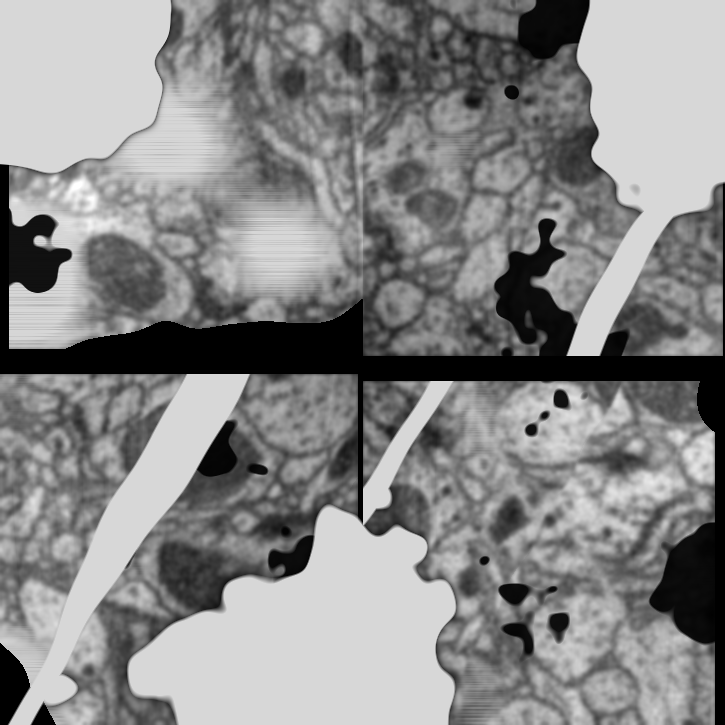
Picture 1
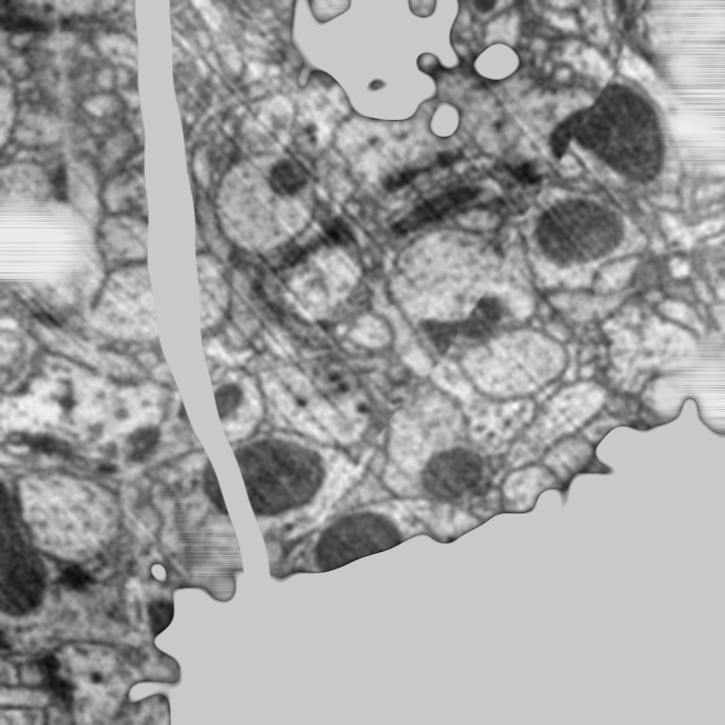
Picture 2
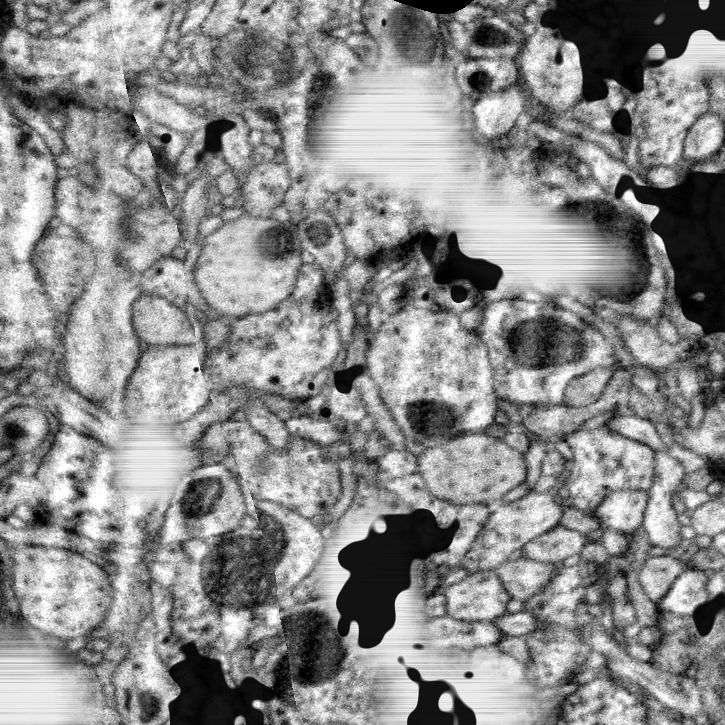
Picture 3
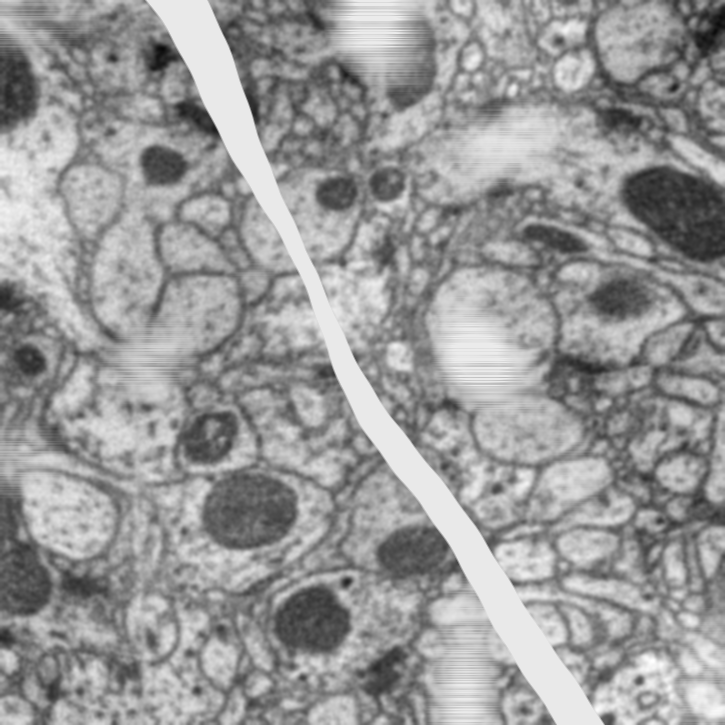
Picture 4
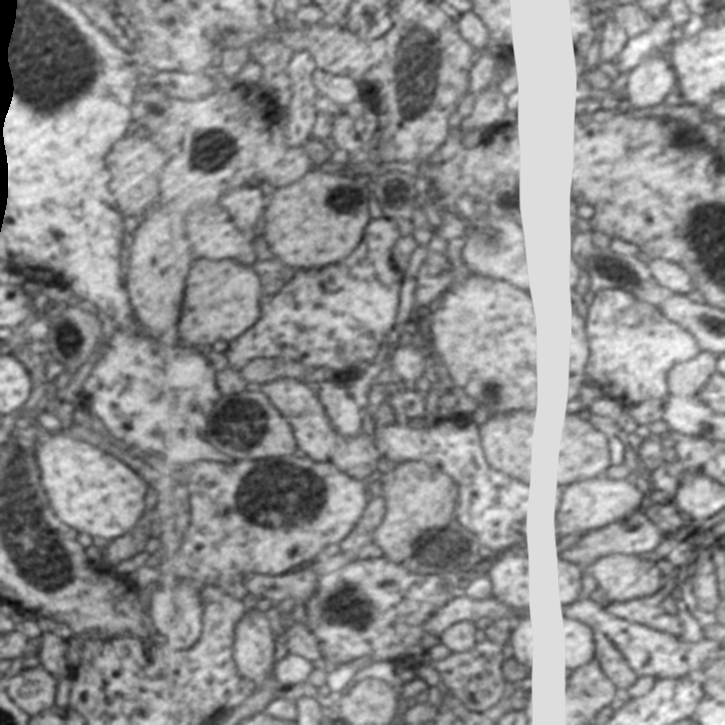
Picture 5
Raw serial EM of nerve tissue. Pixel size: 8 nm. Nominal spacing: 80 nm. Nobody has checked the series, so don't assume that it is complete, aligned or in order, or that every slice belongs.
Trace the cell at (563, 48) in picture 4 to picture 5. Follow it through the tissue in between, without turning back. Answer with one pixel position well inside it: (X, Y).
(650, 44)

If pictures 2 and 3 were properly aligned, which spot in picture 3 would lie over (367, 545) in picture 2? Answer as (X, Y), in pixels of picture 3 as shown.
(312, 641)

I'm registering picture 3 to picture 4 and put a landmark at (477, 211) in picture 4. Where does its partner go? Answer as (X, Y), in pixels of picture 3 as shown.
(406, 254)

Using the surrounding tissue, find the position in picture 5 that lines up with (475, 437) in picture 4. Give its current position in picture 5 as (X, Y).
(486, 452)

